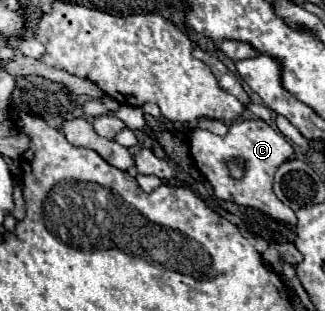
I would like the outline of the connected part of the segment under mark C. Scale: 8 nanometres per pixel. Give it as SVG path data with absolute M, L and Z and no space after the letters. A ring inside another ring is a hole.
M242 120L240 124L228 126L226 136L216 136L208 130L194 128L190 132L190 152L192 152L192 158L194 158L196 166L200 168L200 172L214 186L214 192L218 198L256 208L256 210L272 216L275 220L296 226L295 212L276 198L276 194L272 190L274 172L278 170L278 166L282 162L294 158L294 150L290 146L290 142L278 130L274 130L270 124L266 124L264 120ZM230 160L244 162L244 176L240 180L230 176L230 168L228 168Z

